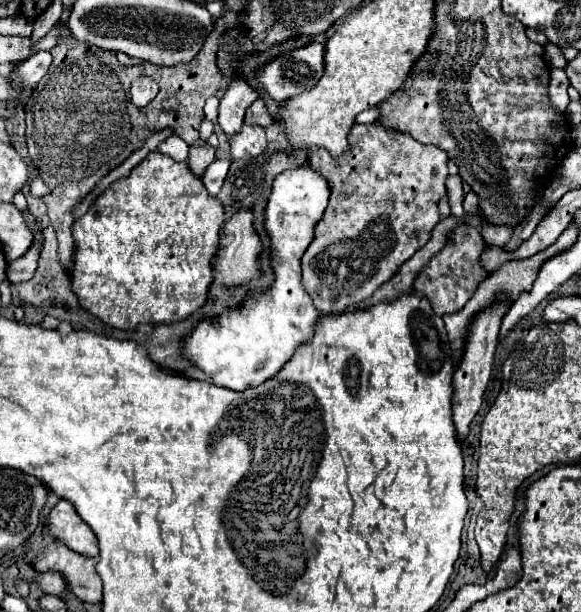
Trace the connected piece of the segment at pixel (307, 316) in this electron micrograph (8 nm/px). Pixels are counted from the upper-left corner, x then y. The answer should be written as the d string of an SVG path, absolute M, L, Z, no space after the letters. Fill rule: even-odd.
M308 164L286 170L276 176L272 194L266 206L264 228L272 238L272 268L276 274L274 286L260 296L248 298L244 308L226 310L220 320L204 320L184 340L184 356L212 378L216 386L228 390L248 390L280 372L280 366L292 358L296 346L312 338L318 322L318 310L310 294L304 290L300 276L300 258L310 246L314 226L320 222L330 198L328 180Z

